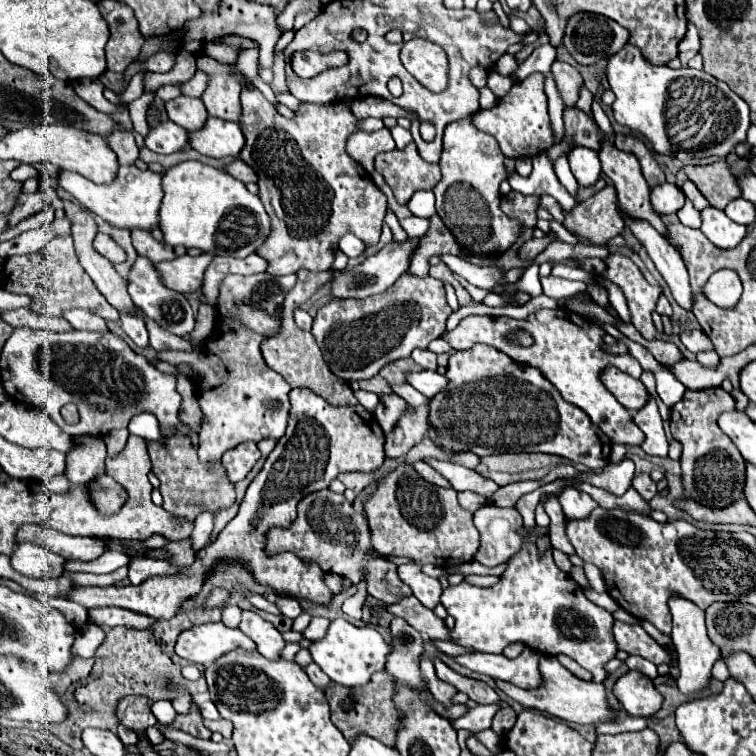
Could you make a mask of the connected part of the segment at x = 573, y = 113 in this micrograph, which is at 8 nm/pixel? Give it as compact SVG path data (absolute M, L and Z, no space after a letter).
M565 108L563 122L565 122L565 136L563 136L563 140L547 150L547 156L549 156L551 164L555 164L561 154L567 154L567 150L571 146L589 146L589 148L599 150L599 138L601 136L605 136L607 140L613 140L611 136L603 134L597 128L597 124L587 114L583 114L577 108Z

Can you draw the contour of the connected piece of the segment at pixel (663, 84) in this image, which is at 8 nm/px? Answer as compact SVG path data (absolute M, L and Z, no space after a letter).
M627 44L615 56L611 56L607 64L607 80L613 94L617 96L617 100L611 106L615 120L637 134L643 134L657 154L675 156L681 162L693 160L693 156L695 158L707 158L707 156L725 158L729 152L735 150L737 144L747 140L747 130L751 126L749 106L745 104L743 98L731 92L731 88L725 82L713 78L711 74L703 70L693 70L693 68L671 70L669 66L655 66L643 58L639 48Z

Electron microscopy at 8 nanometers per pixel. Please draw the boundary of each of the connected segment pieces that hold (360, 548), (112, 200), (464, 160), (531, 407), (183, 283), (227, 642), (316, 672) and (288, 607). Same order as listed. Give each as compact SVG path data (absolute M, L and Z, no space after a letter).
M319 490L307 494L297 506L297 518L289 528L273 526L265 536L265 554L275 556L279 552L293 552L305 564L317 564L327 574L339 574L353 584L361 580L361 568L365 564L365 552L371 548L369 526L365 516L357 514L343 494L331 490Z
M119 166L119 174L115 182L107 186L93 184L85 176L79 176L75 172L61 170L59 174L59 184L65 188L79 204L83 204L87 210L93 214L101 216L105 222L109 222L115 228L125 228L125 230L145 230L153 232L159 228L159 208L161 208L161 174L155 174L151 170L139 170L137 166Z
M469 118L455 120L445 126L443 154L441 154L441 180L433 188L437 196L437 214L445 226L451 228L455 238L473 254L497 256L505 252L519 236L521 224L507 218L499 208L499 182L507 180L505 156L493 136L471 126Z
M475 344L469 350L453 352L447 366L447 390L431 400L429 424L439 426L439 442L447 442L451 450L471 450L479 456L501 454L501 452L547 452L559 454L573 462L585 464L587 468L603 468L609 462L611 442L599 432L599 428L587 418L581 408L575 404L563 402L563 396L555 386L539 372L535 366L525 366L509 358L505 352Z
M185 254L177 260L155 264L155 268L161 270L161 278L167 288L177 292L197 292L203 286L203 274L211 260L211 254L201 254L195 258Z
M217 622L217 624L201 624L201 626L193 626L191 630L185 630L185 634L177 638L175 652L193 664L209 666L223 654L237 648L257 650L255 642L247 638L241 630L227 628L223 622Z
M315 662L309 664L309 668L305 668L305 672L307 672L309 680L311 680L317 688L321 688L321 690L325 690L325 688L331 684L331 680L319 670L319 666L315 666Z
M279 594L277 596L277 600L275 600L275 606L279 608L279 612L283 614L283 616L287 616L287 618L297 618L299 614L301 614L301 606L299 606L299 602L295 600L295 598L291 598L291 596L283 596L283 594Z

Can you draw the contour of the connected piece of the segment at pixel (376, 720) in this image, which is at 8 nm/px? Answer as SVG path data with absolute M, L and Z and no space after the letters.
M385 670L377 672L373 676L373 680L367 686L363 686L363 690L359 690L359 692L351 690L351 688L343 688L343 686L331 686L329 690L325 690L325 696L331 706L331 722L343 732L343 736L347 740L351 740L353 734L367 734L389 746L395 744L397 710L391 702L393 678Z

